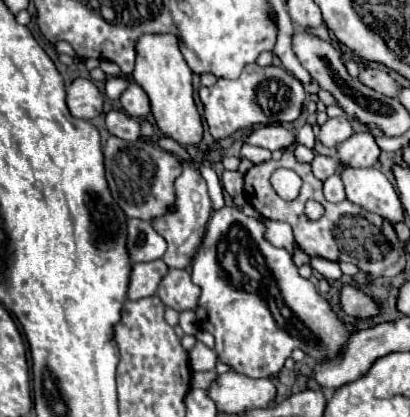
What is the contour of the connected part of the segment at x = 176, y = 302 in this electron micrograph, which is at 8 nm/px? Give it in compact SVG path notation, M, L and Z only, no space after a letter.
M170 269L158 287L158 297L166 307L174 311L196 311L200 299L200 287L192 283L186 269Z

